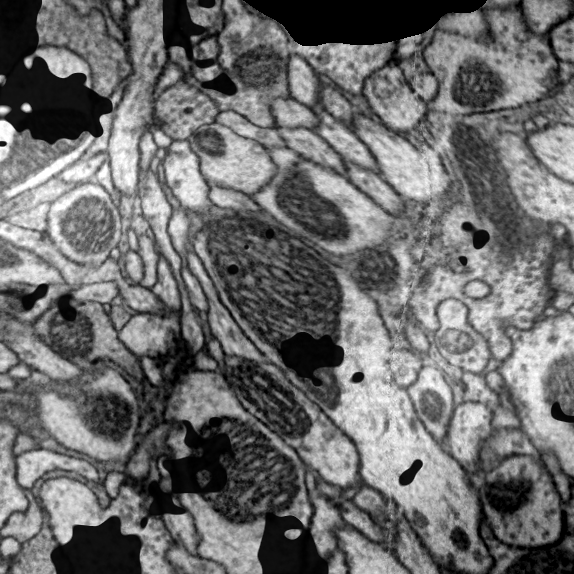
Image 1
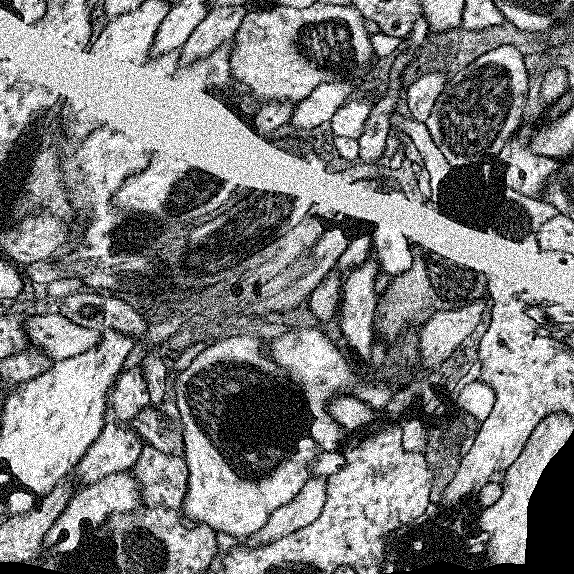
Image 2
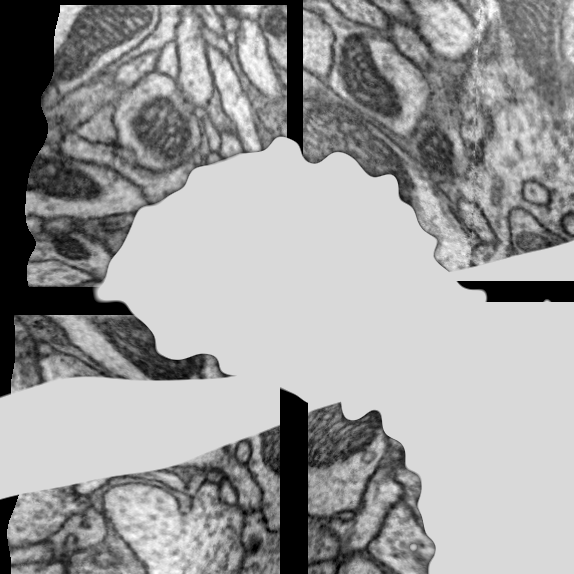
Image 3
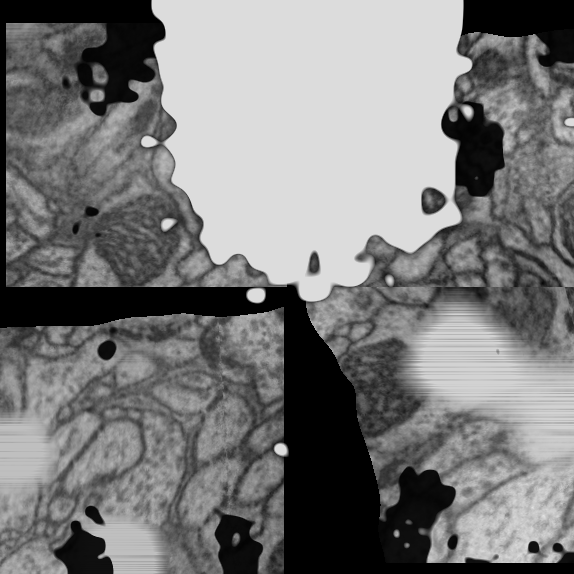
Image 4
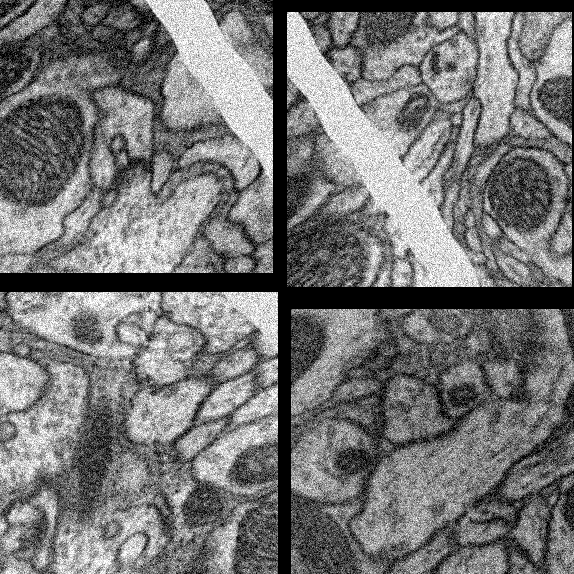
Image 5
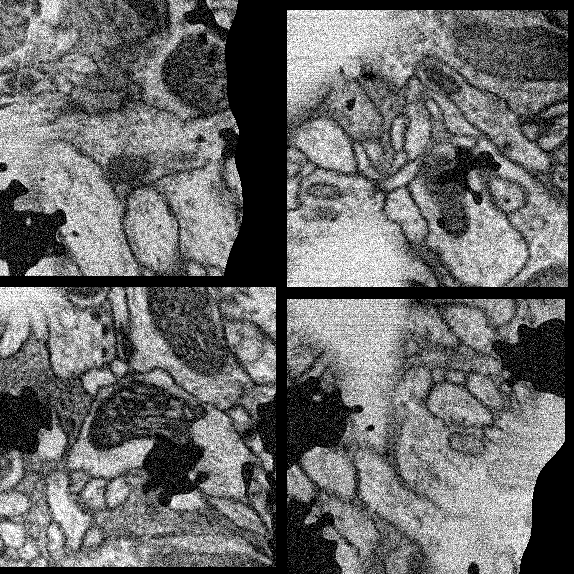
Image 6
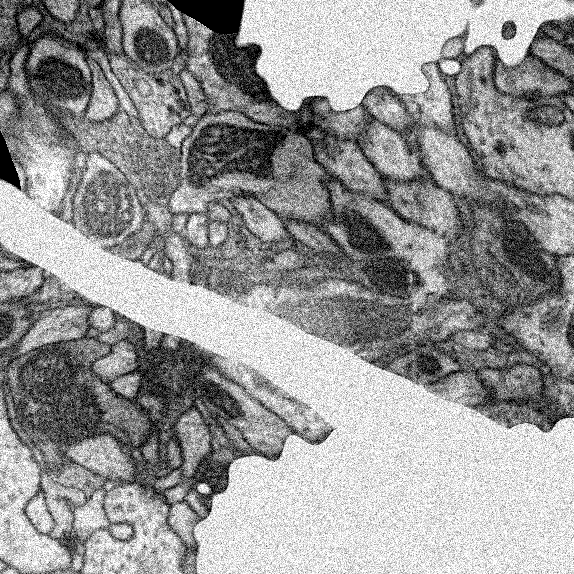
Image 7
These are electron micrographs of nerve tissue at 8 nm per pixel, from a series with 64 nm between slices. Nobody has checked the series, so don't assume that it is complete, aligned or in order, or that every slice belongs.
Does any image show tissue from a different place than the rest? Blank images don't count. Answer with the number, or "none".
none

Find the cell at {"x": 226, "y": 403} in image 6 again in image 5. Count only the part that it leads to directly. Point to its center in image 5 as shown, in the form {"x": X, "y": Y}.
{"x": 393, "y": 28}

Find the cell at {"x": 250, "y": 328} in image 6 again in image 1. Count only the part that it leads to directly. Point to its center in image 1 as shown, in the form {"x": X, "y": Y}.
{"x": 304, "y": 83}

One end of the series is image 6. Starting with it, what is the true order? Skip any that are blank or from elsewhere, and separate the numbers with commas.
6, 7, 4, 2, 5, 1, 3

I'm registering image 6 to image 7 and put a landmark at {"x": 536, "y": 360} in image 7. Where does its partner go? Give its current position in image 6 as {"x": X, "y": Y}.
{"x": 128, "y": 86}

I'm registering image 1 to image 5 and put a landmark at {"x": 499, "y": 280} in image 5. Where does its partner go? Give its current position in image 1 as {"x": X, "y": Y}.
{"x": 126, "y": 300}

